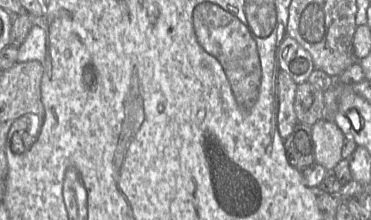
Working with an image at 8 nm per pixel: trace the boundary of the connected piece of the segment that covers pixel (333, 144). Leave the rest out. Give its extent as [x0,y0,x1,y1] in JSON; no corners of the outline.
[312,118,345,172]

